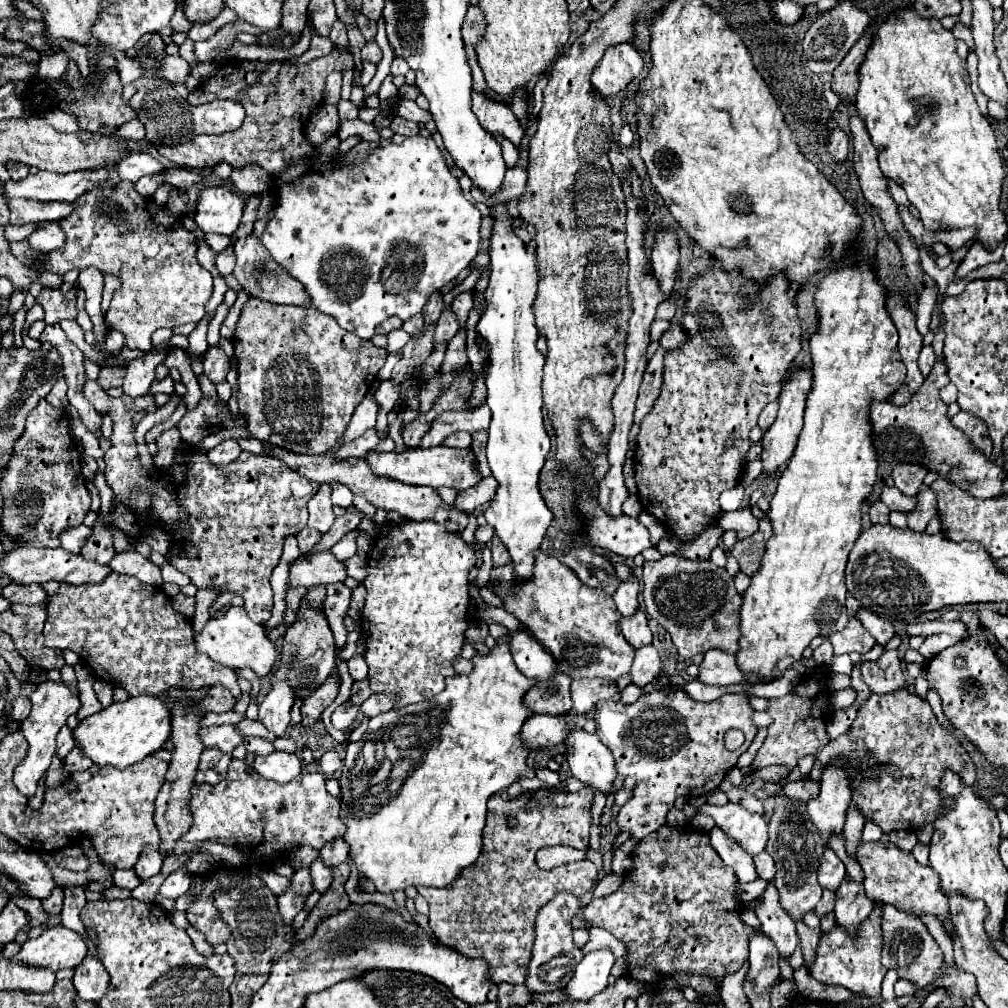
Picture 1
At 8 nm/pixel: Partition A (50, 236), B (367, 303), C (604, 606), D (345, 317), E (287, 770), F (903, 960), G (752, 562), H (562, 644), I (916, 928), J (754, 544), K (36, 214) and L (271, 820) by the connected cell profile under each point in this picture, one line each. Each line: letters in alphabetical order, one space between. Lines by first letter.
A
B D
C H
E
F I
G J
K
L

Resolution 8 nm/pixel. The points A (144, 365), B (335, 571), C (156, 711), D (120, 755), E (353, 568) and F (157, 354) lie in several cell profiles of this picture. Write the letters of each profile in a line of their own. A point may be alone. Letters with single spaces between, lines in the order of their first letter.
A F
B
C D
E

